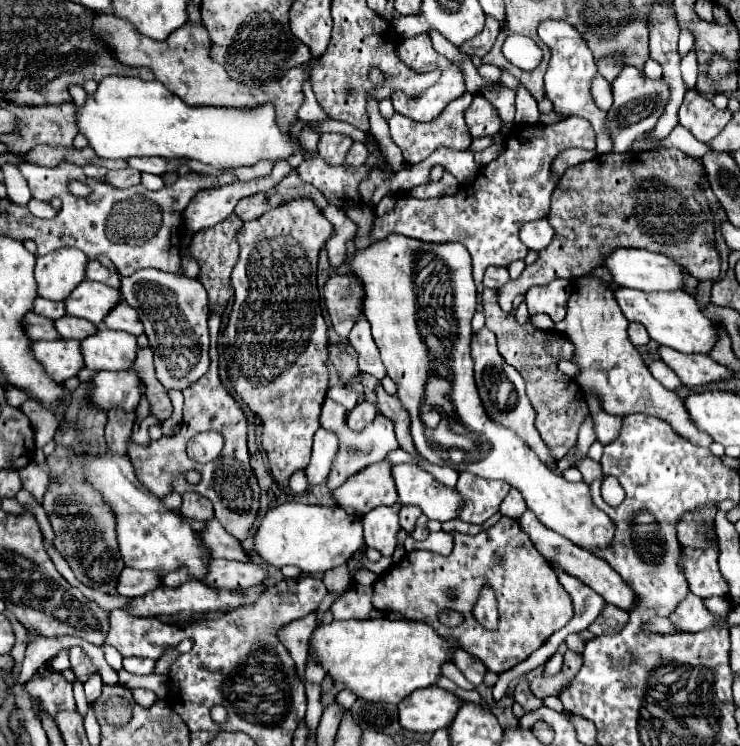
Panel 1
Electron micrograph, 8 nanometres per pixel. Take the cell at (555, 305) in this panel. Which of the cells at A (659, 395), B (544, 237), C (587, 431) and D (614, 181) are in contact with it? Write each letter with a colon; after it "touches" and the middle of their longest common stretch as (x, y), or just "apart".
A: touches (566, 304)
B: apart
C: apart
D: touches (547, 282)

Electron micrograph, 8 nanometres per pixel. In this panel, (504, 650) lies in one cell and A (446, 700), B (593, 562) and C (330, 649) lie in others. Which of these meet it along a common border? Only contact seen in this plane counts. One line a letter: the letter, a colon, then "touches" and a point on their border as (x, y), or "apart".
A: apart
B: touches (531, 540)
C: touches (435, 629)

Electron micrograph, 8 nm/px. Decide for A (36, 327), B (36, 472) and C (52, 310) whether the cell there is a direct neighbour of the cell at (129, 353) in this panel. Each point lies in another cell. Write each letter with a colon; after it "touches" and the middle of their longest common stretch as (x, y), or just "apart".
A: apart
B: apart
C: apart

